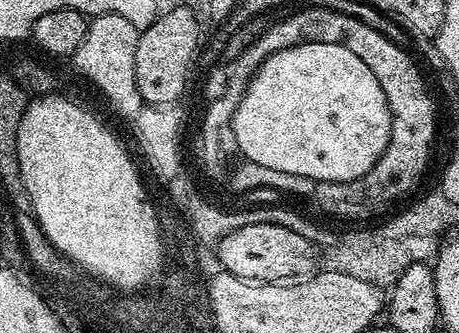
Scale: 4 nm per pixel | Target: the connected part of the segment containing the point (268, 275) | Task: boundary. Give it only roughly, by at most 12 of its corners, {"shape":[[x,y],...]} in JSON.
{"shape":[[272,223],[215,246],[220,268],[285,283],[314,272],[310,241]]}

